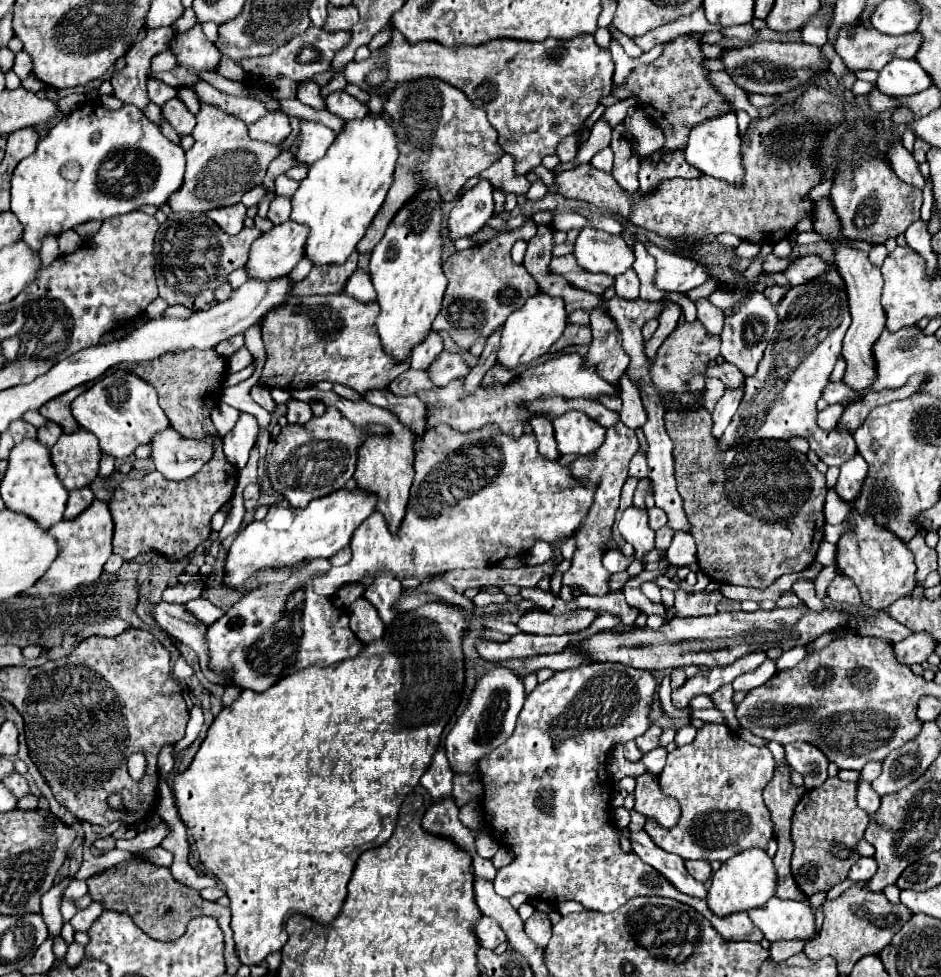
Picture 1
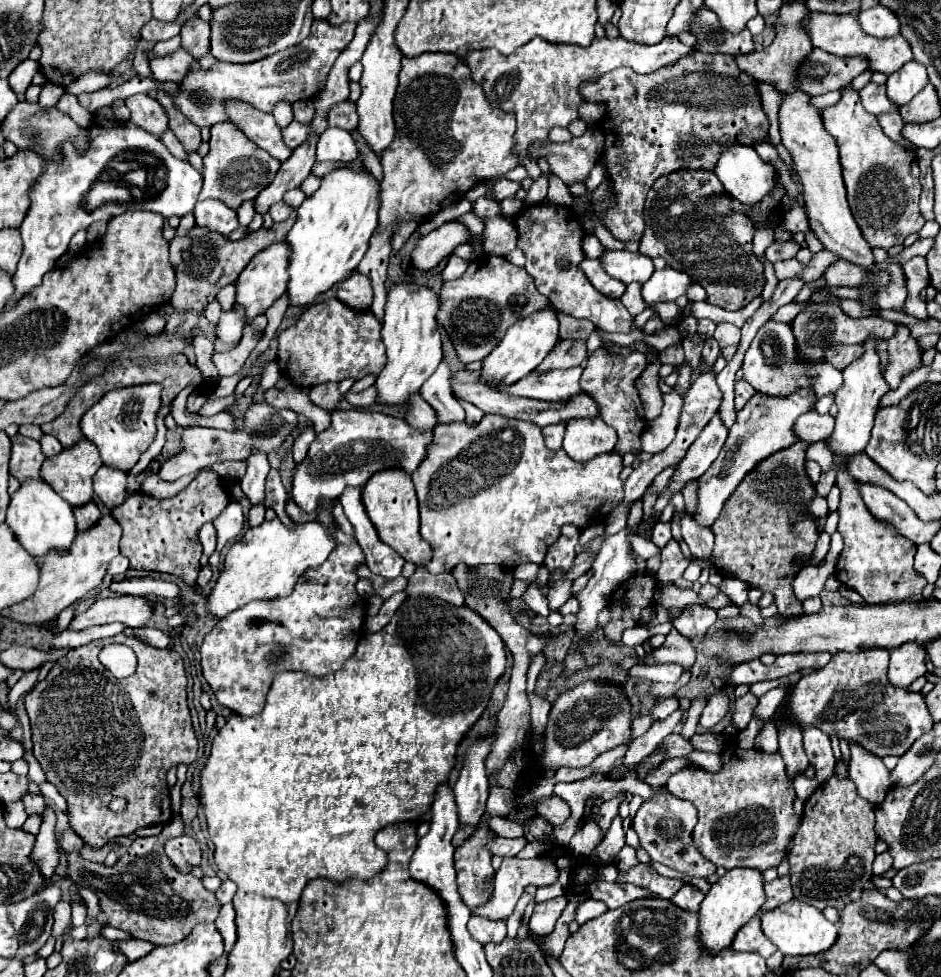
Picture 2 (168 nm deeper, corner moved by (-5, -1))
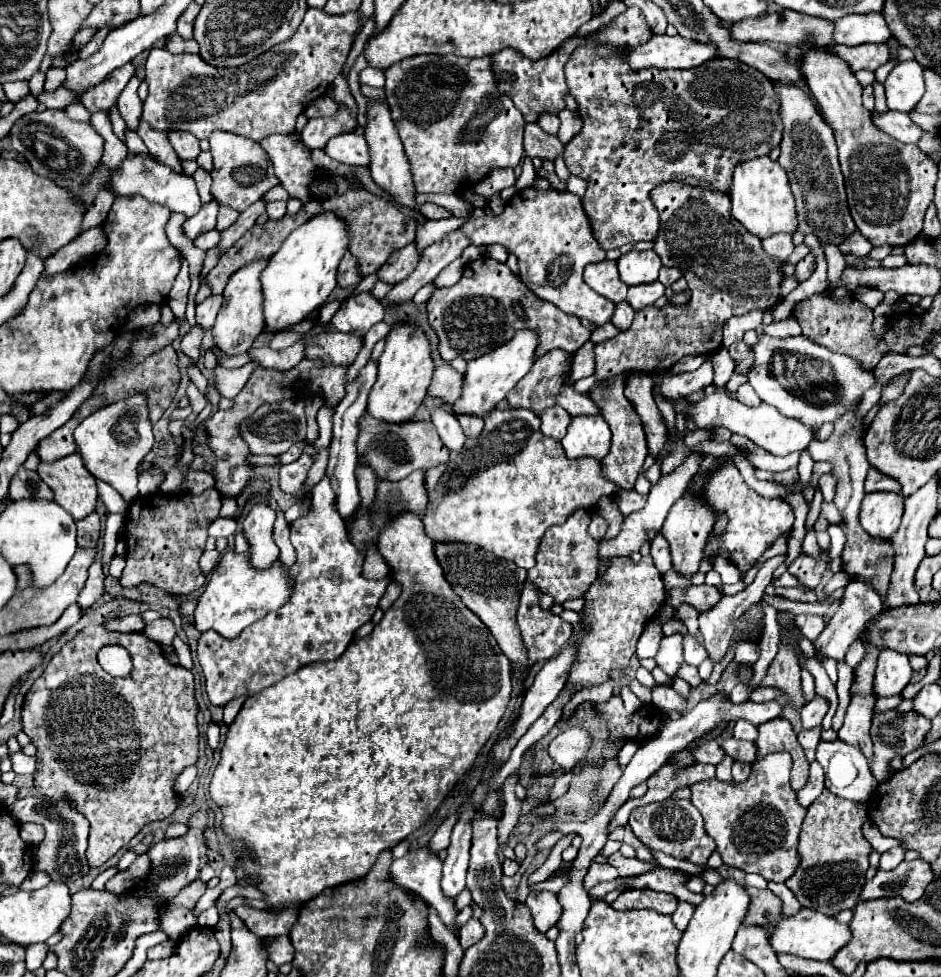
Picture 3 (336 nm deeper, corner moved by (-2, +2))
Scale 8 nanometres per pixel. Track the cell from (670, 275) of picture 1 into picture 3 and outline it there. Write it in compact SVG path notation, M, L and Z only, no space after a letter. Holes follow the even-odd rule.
M652 281L652 283L642 283L642 285L630 287L626 301L634 307L634 311L640 311L644 307L654 305L654 301L660 299L662 295L664 295L664 285L660 281Z

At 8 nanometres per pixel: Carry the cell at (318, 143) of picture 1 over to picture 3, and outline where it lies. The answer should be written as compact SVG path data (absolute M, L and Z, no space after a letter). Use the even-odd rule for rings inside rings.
M340 133L338 137L332 137L324 151L340 161L340 163L346 163L346 165L368 165L370 159L368 159L368 145L366 145L366 139L364 135L358 135L358 133Z

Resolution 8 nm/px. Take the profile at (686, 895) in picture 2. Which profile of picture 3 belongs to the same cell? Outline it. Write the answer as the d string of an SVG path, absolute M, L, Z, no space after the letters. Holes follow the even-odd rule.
M678 901L678 907L676 907L676 911L672 913L674 925L676 925L680 931L684 931L686 925L688 925L688 921L690 921L690 917L692 917L692 913L694 913L694 905L692 905L692 903L688 903L688 901Z

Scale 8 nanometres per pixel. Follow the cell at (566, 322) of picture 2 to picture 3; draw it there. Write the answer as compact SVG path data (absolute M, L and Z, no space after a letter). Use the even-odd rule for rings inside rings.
M488 255L472 261L456 285L442 287L432 293L428 301L428 319L440 339L438 351L446 361L456 357L466 361L478 359L498 345L504 345L514 331L524 327L540 331L538 357L556 347L574 353L586 343L586 339L590 339L590 329L586 333L586 327L578 317L570 317L556 305L550 305L530 293L530 289L526 289L520 277L512 273L506 263L498 263Z

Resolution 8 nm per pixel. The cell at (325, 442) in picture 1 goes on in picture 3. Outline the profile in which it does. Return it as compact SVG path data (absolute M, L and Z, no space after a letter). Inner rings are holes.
M364 413L358 421L356 451L358 457L364 459L364 465L374 469L378 481L400 481L408 477L412 471L418 469L426 471L434 465L446 463L450 453L430 421L406 421L406 423L390 425L386 421L370 417L368 413Z

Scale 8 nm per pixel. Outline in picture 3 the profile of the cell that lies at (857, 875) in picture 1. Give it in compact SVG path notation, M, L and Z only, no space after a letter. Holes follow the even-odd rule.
M894 847L886 853L882 853L880 857L880 869L882 871L890 871L890 869L896 869L904 859L904 849L902 847Z

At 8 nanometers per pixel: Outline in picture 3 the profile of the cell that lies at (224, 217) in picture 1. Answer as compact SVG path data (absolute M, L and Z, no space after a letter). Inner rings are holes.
M210 201L206 205L202 205L202 209L188 217L186 223L184 223L184 233L194 239L196 235L202 235L206 231L212 231L216 227L216 217L218 217L218 211L220 211L220 205L216 201Z

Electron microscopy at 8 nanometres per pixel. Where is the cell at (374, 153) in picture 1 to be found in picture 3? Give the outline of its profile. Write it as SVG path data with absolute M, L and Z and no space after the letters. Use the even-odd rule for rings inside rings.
M334 211L310 217L286 237L280 251L270 257L268 267L260 275L264 289L264 323L270 331L300 323L310 311L326 303L336 287L336 271L344 253L350 249L350 241L346 221Z

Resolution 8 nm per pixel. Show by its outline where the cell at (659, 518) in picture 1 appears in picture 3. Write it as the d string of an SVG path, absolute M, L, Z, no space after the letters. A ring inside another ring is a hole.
M658 533L652 543L650 543L650 551L652 551L652 559L656 569L664 575L668 569L672 569L672 561L670 561L670 545L666 541L666 537L662 533Z

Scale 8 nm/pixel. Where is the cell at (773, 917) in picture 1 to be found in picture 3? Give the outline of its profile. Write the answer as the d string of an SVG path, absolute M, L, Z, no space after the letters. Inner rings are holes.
M804 907L792 917L782 917L770 933L770 945L776 953L792 953L792 955L816 959L816 961L830 961L834 953L848 941L850 941L848 925L842 925L834 917L828 917L824 913L818 913L814 909L804 909Z

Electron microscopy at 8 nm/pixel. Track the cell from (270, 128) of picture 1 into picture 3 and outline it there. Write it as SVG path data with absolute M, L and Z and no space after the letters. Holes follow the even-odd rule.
M340 107L338 117L318 117L318 119L310 119L304 127L304 131L300 133L300 139L306 147L310 149L324 149L326 141L338 133L346 133L346 131L354 131L356 127L356 119L344 109Z

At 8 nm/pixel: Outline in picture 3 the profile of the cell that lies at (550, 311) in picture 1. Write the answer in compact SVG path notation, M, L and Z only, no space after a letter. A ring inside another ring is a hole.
M520 329L514 333L514 337L508 343L496 347L488 355L468 361L468 369L464 373L464 381L466 381L464 395L452 407L454 413L486 415L490 409L494 409L506 397L506 393L532 369L536 347L538 347L538 333L534 333L534 329Z

